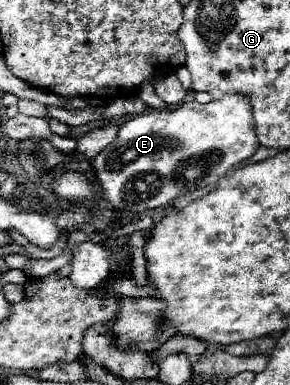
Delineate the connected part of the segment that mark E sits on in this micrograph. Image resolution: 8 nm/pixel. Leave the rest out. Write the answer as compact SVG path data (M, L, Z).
M225 94L209 104L195 100L183 102L175 110L147 110L121 124L119 136L93 160L97 180L101 182L103 196L119 212L141 214L159 206L171 204L177 196L197 190L209 184L217 184L235 164L251 158L259 148L257 134L253 128L253 108L249 94Z

